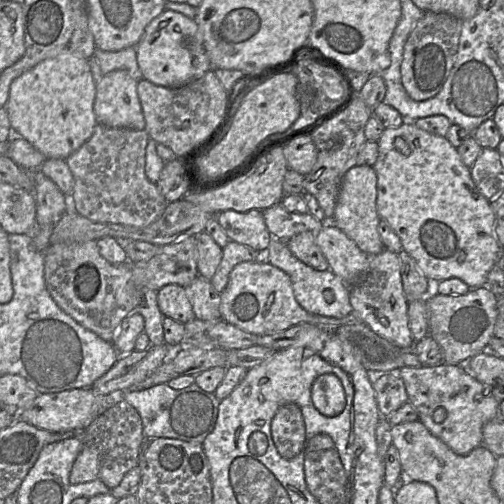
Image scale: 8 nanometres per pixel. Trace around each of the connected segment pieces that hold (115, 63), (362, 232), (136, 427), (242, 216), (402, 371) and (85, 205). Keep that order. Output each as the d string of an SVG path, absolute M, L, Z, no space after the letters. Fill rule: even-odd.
M136 46L126 47L119 51L104 51L96 48L95 56L103 74L114 70L126 70L138 82L144 79L138 65Z
M355 165L342 178L334 216L328 221L340 228L367 254L378 254L385 249L378 230L380 217L377 212L376 199L377 175L374 168L370 165Z
M125 400L111 406L81 432L83 444L97 450L100 462L99 478L110 490L118 486L125 474L139 464L140 447L144 438L140 414Z
M251 209L247 212L226 210L215 216L230 240L257 251L269 247L271 232L266 226L261 210Z
M439 364L434 366L402 366L396 372L404 381L408 402L429 432L443 441L454 453L466 455L482 445L484 425L498 418L499 401L493 397L465 366ZM437 407L446 409L446 418L441 423L433 421Z
M98 123L93 135L67 159L74 181L71 209L96 223L147 227L165 211L168 202L145 173L149 134L144 130L108 127Z

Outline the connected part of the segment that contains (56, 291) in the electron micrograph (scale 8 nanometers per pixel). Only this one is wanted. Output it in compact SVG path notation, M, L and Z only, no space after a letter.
M195 236L160 246L159 252L147 262L111 264L101 256L95 240L72 244L58 243L49 245L45 251L45 283L54 301L80 325L110 343L113 341L122 320L141 303L147 291L154 290L158 292L168 284L188 287L198 275Z

